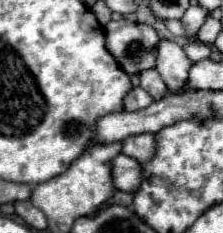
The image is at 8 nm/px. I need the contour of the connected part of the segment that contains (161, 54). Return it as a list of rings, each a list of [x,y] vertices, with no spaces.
[[[162,39],[158,45],[158,73],[164,79],[170,93],[180,93],[188,85],[188,71],[192,67],[192,61],[186,57],[184,49],[176,43]]]

